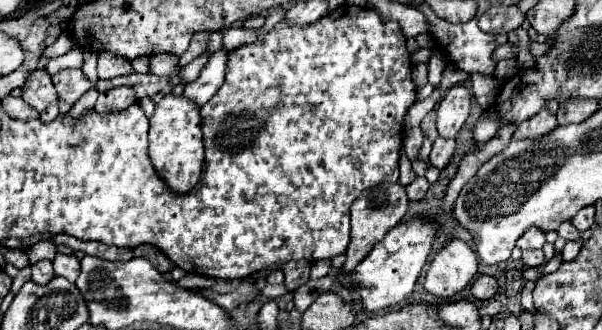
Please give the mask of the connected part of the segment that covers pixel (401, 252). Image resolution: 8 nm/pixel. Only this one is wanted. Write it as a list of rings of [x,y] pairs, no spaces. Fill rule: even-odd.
[[[412,219],[408,223],[400,223],[392,227],[386,237],[374,245],[374,249],[356,265],[352,273],[348,273],[350,283],[356,287],[362,299],[362,307],[366,313],[376,313],[386,307],[392,307],[396,303],[404,303],[418,277],[420,271],[426,263],[426,257],[432,249],[432,239],[436,233],[436,225],[422,221],[422,219]]]

